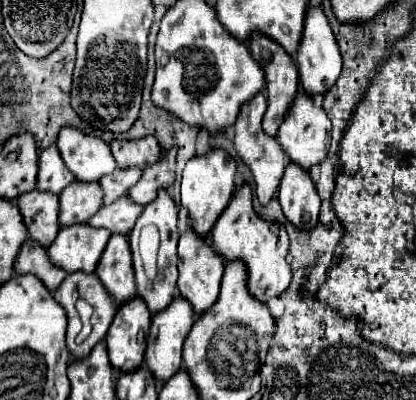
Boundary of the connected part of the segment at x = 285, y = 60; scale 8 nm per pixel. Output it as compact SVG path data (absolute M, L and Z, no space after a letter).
M252 34L252 42L250 42L250 52L254 56L254 60L262 66L264 74L266 74L266 92L268 92L268 110L264 114L264 122L262 122L262 128L266 134L270 136L276 136L276 130L286 114L286 110L290 108L296 92L298 92L298 70L296 70L296 64L294 60L290 58L290 54L286 54L286 50L274 42L272 38L266 38L264 34Z

